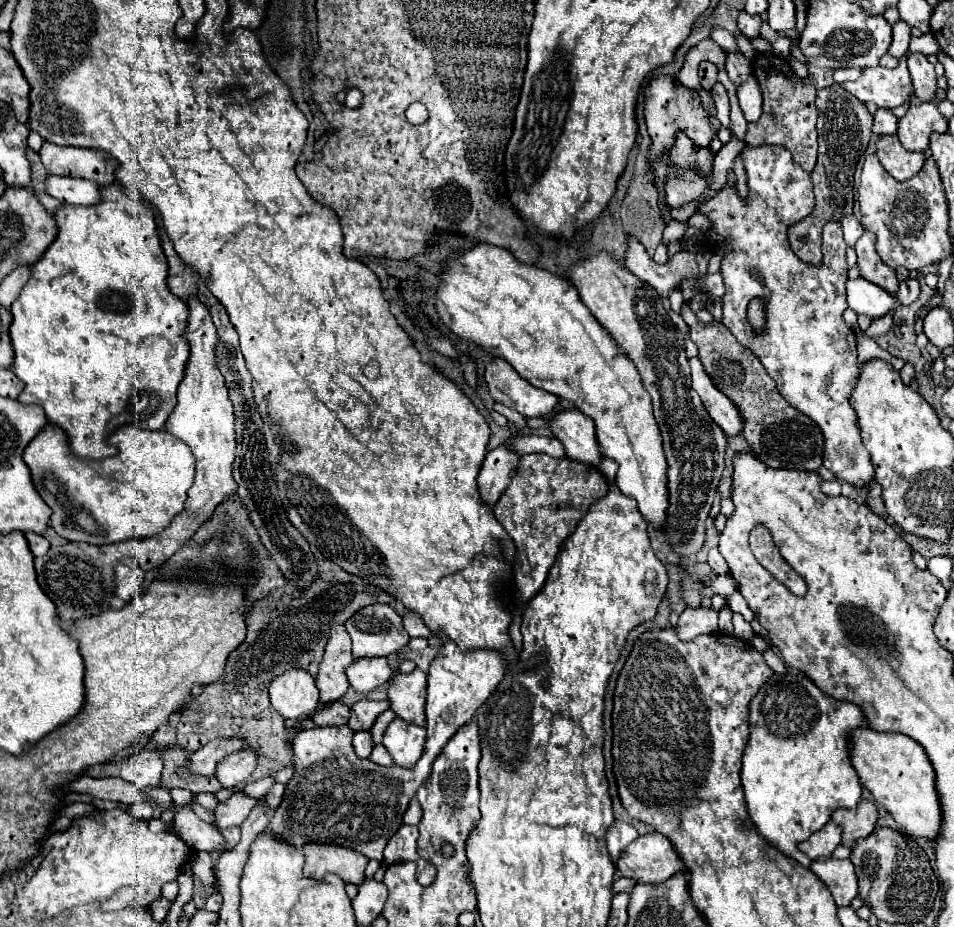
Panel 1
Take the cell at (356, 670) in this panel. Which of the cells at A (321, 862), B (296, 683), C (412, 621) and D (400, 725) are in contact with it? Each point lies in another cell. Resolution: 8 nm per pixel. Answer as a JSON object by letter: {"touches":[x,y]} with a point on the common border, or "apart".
{"A":"apart","B":"apart","C":"apart","D":"apart"}

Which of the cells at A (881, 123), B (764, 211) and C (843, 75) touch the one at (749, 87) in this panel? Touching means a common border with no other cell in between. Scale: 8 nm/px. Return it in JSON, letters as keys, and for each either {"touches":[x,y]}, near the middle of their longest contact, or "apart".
{"A":"apart","B":"apart","C":"apart"}

